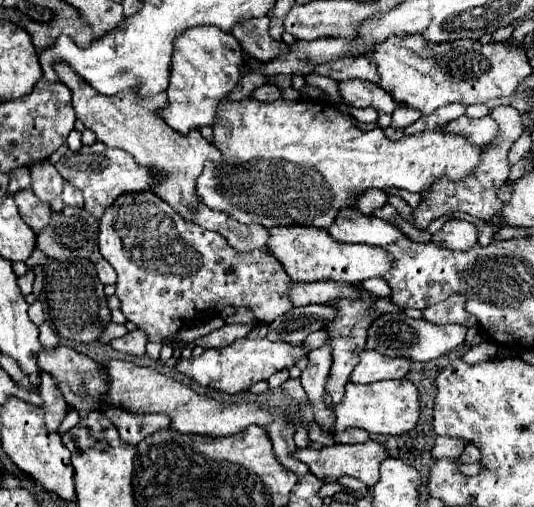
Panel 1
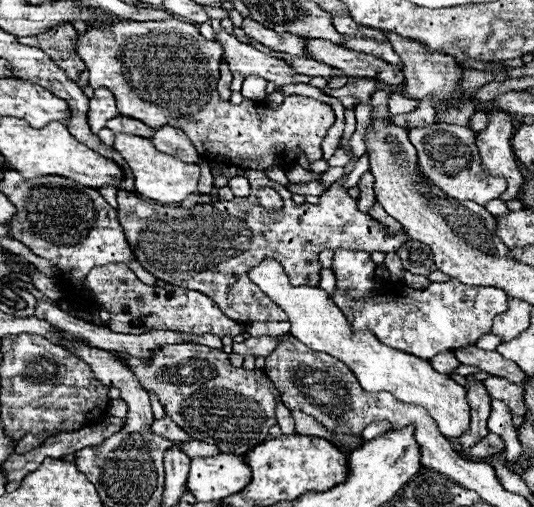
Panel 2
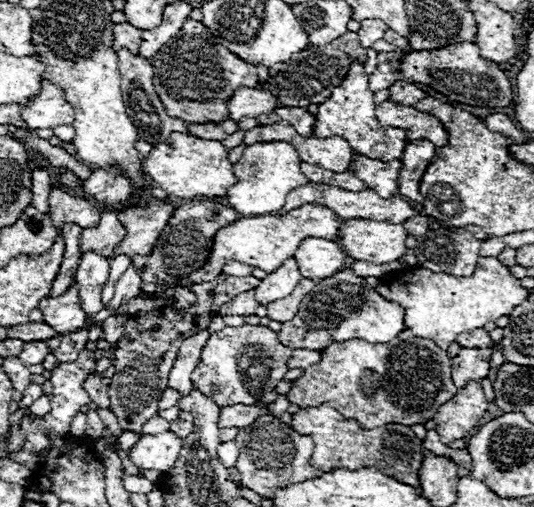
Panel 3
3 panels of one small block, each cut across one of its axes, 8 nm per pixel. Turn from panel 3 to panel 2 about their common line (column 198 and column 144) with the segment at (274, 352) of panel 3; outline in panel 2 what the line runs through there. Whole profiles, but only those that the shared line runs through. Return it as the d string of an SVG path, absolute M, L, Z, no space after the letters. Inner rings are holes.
M166 344L164 348L156 348L152 352L150 364L146 364L144 360L136 358L136 356L130 356L130 354L122 354L122 352L112 352L112 354L118 360L122 360L138 376L138 382L146 392L156 394L156 398L164 406L166 414L184 432L188 432L194 440L214 444L224 454L244 456L248 450L252 450L258 444L266 442L268 440L268 430L276 424L276 404L282 398L280 390L272 384L272 380L262 370L234 368L228 360L228 354L222 352L222 350L212 350L208 346L198 346L198 344ZM218 388L234 392L234 394L216 394Z

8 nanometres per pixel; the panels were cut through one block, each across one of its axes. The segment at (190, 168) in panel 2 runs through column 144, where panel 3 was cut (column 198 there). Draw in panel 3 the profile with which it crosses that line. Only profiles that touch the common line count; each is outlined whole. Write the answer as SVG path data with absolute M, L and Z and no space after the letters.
M174 132L174 136L170 136L170 140L166 140L164 144L154 146L150 156L142 162L142 168L146 176L158 182L170 196L184 200L226 198L228 188L238 182L222 142L200 140L196 136L178 134L178 132Z

